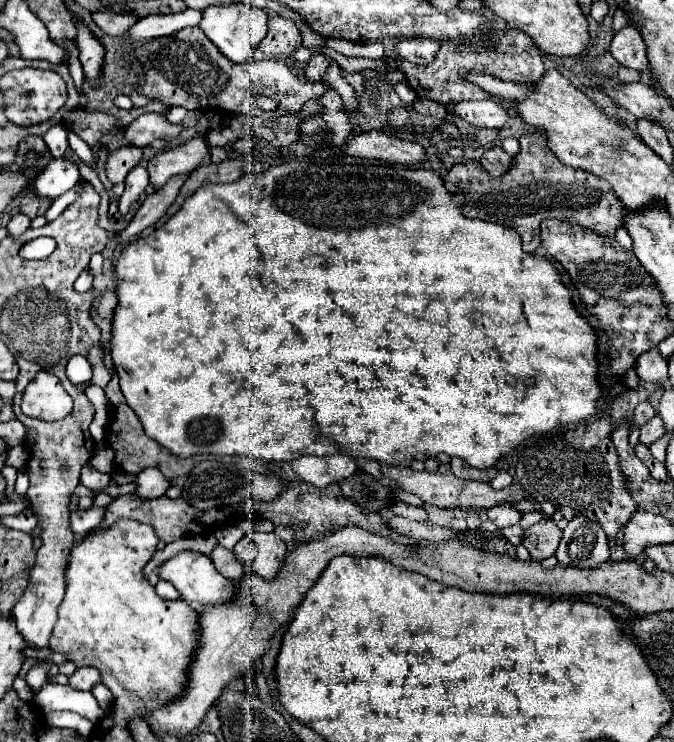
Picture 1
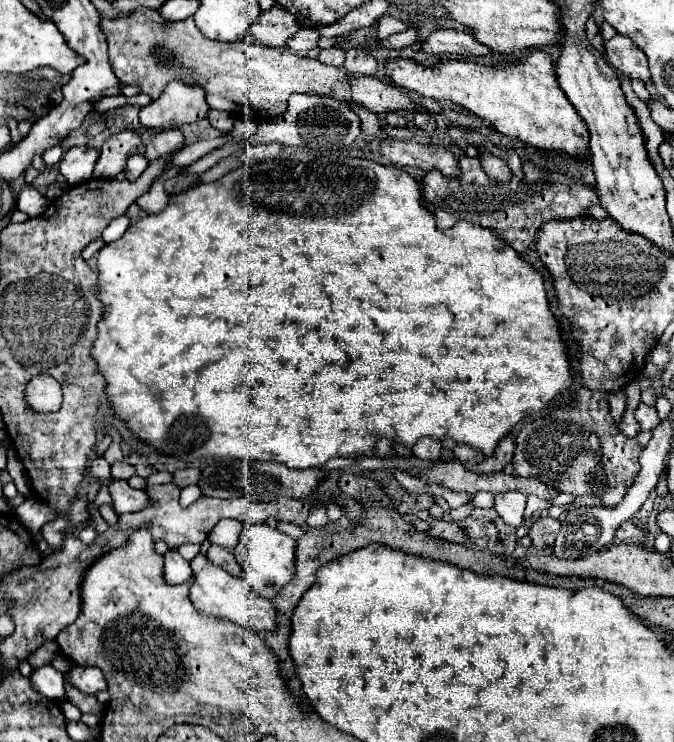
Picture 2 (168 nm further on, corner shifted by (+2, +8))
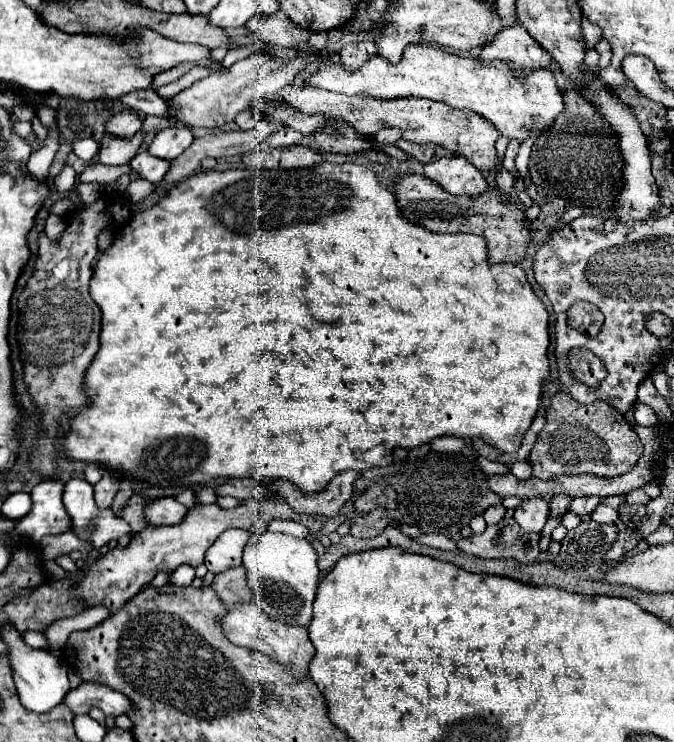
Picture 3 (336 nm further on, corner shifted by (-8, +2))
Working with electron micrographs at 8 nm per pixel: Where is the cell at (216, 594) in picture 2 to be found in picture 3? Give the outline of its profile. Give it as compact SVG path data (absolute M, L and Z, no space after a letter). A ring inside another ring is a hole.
M241 602L235 604L233 608L227 608L227 612L219 620L223 636L231 640L237 646L247 646L253 650L259 650L263 654L271 654L277 662L287 666L291 672L295 672L295 678L303 678L307 674L309 660L315 654L315 648L307 636L307 630L303 626L293 626L293 624L283 624L271 620L255 602Z

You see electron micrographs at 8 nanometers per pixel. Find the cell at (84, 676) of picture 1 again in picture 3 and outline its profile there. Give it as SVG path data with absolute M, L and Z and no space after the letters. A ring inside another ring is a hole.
M83 682L79 688L69 690L63 702L71 708L73 714L87 714L93 706L111 716L127 714L131 710L131 702L127 702L127 696L99 682Z

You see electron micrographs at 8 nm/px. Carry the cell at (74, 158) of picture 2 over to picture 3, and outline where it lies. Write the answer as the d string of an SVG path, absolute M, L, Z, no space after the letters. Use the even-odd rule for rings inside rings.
M137 132L131 140L119 140L119 138L105 134L105 138L101 140L101 150L95 158L95 164L105 164L105 166L107 164L113 164L113 166L129 164L141 146L141 138L143 138L141 132Z

